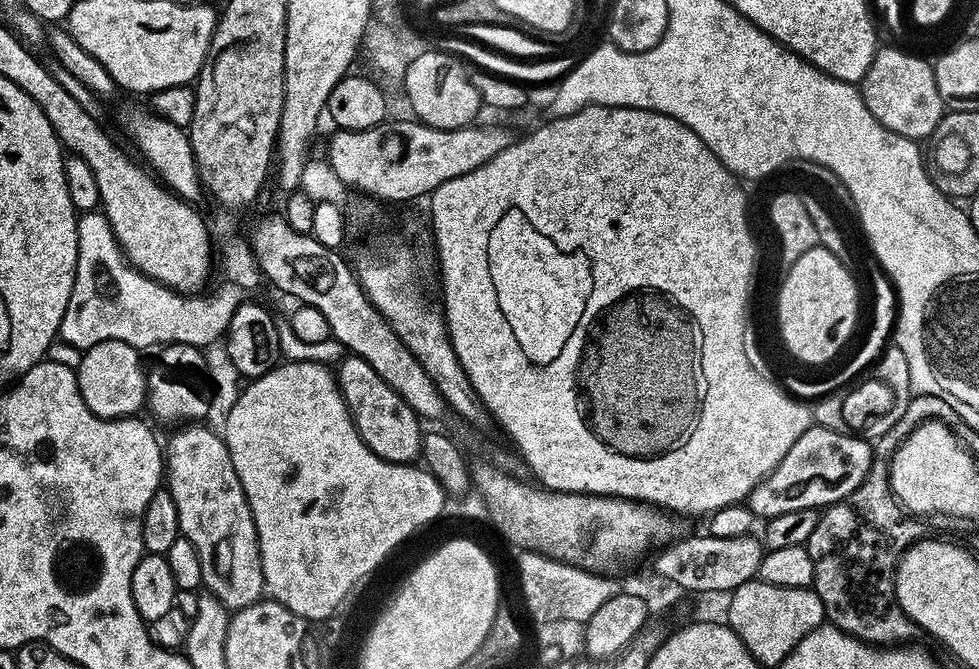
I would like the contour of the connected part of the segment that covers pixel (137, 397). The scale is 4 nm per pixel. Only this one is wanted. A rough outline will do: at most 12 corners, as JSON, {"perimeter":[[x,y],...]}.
{"perimeter":[[107,340],[83,349],[82,402],[103,420],[148,399],[141,353]]}

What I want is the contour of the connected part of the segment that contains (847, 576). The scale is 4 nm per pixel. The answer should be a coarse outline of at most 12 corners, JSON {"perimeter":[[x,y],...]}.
{"perimeter":[[922,394],[875,441],[867,478],[806,543],[827,623],[873,646],[904,642],[896,565],[925,535],[892,492],[915,427],[947,423]]}

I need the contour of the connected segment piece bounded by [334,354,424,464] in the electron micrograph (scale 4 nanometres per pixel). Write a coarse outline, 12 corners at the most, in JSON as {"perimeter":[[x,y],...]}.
{"perimeter":[[370,362],[334,375],[362,442],[386,462],[419,461],[420,417]]}

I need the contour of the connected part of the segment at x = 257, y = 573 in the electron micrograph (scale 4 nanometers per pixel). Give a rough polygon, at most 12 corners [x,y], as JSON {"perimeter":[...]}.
{"perimeter":[[224,437],[166,440],[166,490],[203,587],[230,610],[266,592],[254,514]]}

